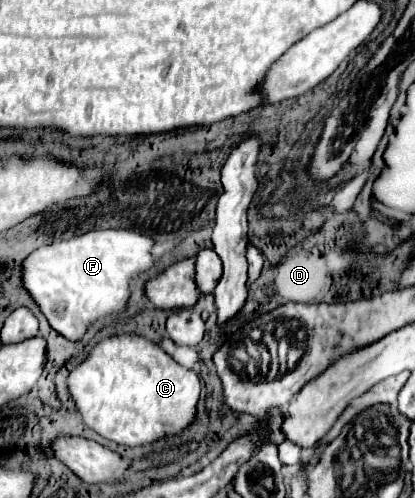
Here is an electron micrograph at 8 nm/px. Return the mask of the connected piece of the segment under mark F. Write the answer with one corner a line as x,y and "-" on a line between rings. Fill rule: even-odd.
99,229
85,235
71,237
67,241
57,241
33,251
23,267
25,267
25,289
39,303
43,315
51,323
51,327
61,333
65,339
79,343
89,327
103,319
107,313
121,313
127,309
131,297
131,281
135,275
149,271
155,265
155,257
151,255
155,241
151,237
139,235
129,229

